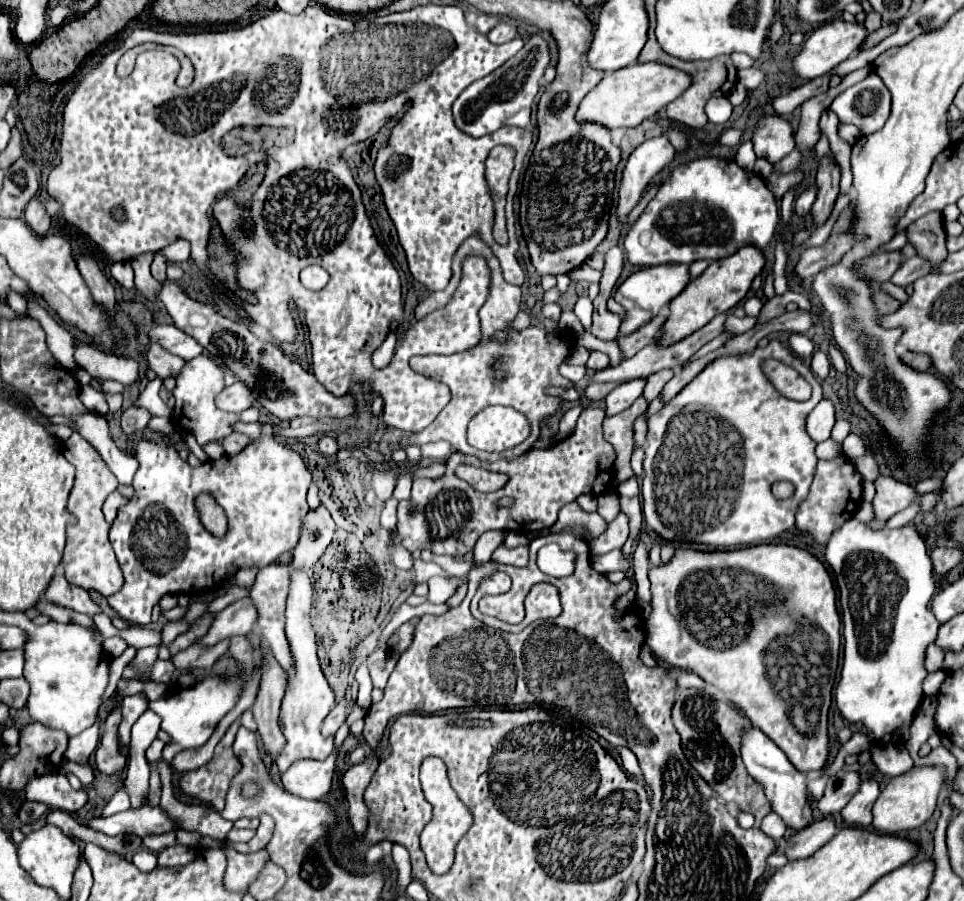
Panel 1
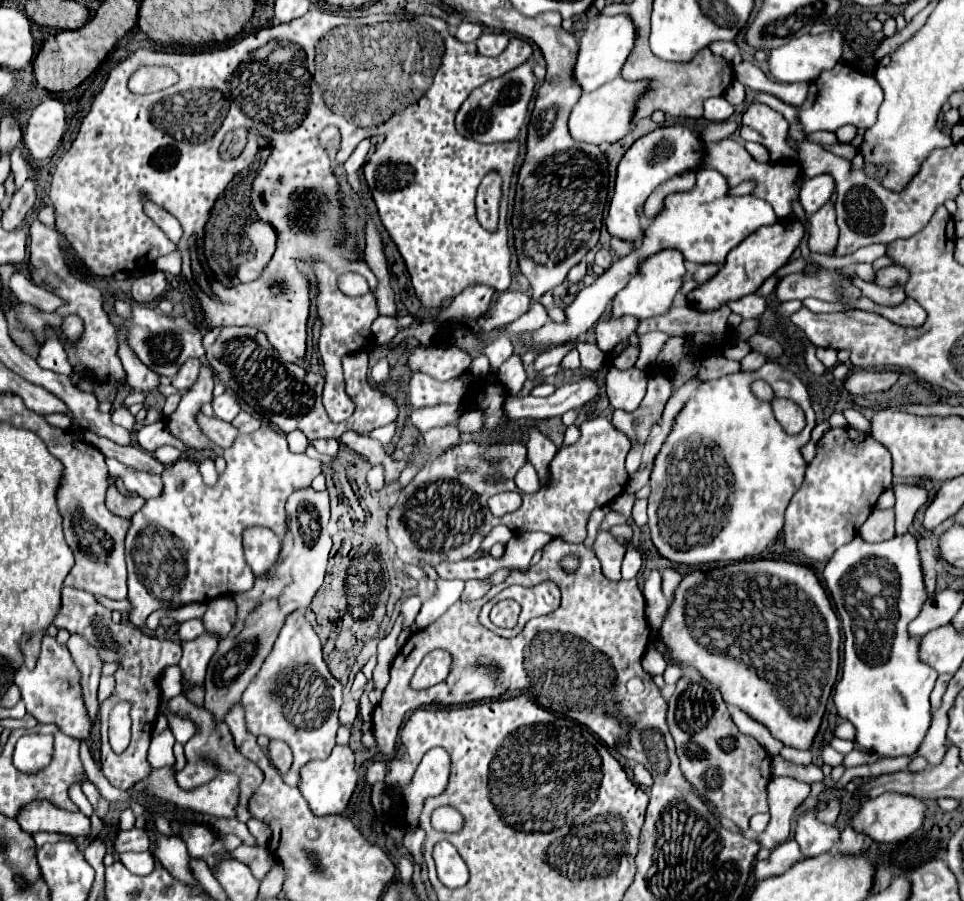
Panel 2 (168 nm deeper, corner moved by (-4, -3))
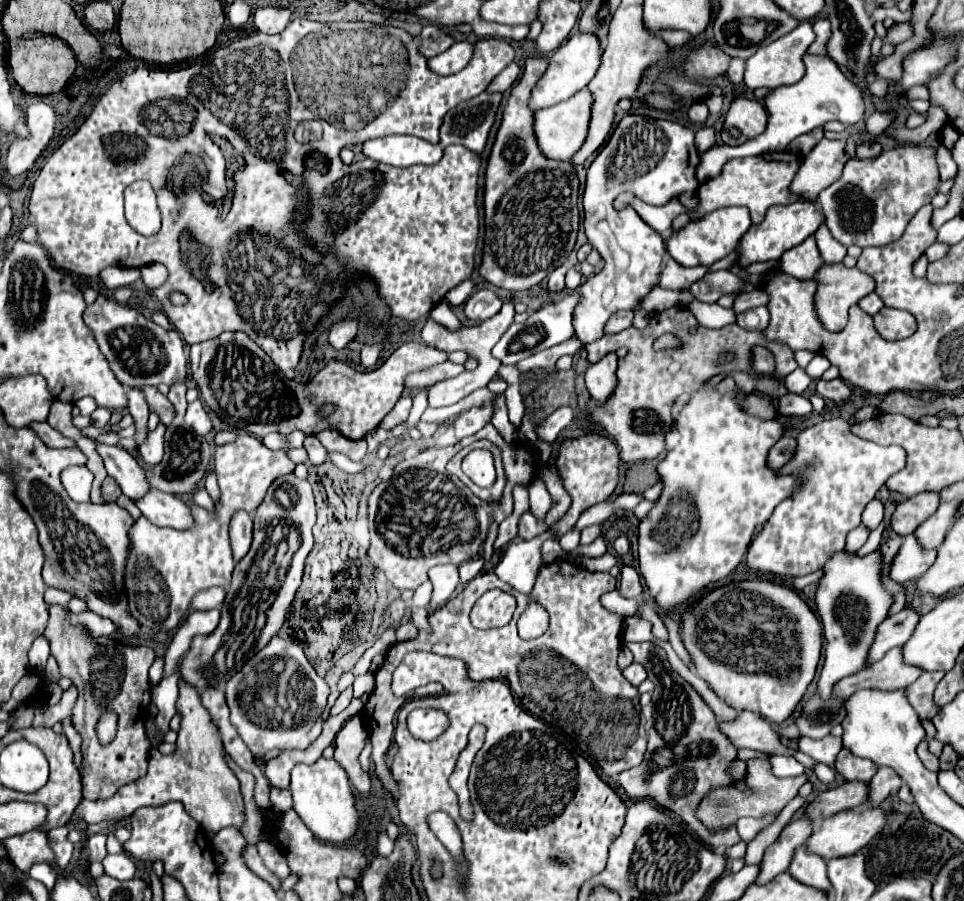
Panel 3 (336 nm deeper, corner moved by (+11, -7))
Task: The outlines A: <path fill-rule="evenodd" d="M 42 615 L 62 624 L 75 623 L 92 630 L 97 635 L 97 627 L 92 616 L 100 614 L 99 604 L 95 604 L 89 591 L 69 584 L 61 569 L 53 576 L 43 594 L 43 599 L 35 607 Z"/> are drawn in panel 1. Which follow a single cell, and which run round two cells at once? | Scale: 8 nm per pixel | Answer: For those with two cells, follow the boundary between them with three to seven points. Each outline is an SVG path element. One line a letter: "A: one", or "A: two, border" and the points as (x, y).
A: two, border (42, 600), (67, 607), (91, 617)

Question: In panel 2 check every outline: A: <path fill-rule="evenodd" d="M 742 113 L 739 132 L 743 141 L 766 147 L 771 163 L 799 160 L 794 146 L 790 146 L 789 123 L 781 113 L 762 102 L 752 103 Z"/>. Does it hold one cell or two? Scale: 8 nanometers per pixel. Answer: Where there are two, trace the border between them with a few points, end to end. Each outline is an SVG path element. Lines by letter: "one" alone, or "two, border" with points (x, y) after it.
A: one

